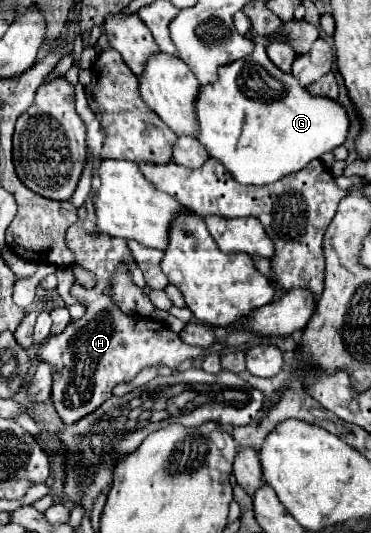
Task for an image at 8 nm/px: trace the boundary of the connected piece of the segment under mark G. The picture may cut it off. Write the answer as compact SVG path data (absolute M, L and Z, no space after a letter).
M263 43L255 45L257 47L251 51L251 67L249 59L239 59L221 67L219 79L211 85L201 87L195 109L201 123L199 143L209 151L209 155L219 159L239 183L269 185L289 173L303 169L309 161L319 159L323 153L341 147L349 131L349 115L337 101L325 99L321 95L311 95L297 83L291 73L283 73L271 63Z

